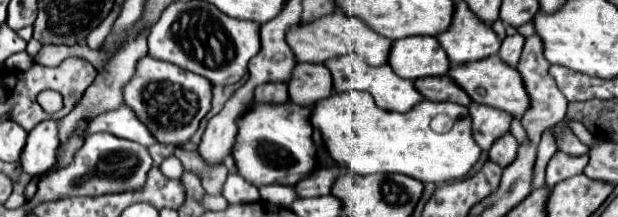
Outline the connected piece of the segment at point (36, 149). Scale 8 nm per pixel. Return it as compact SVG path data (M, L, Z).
M45 119L29 131L27 145L21 153L23 171L31 177L39 177L49 171L55 163L55 153L59 147L59 129L55 119Z

